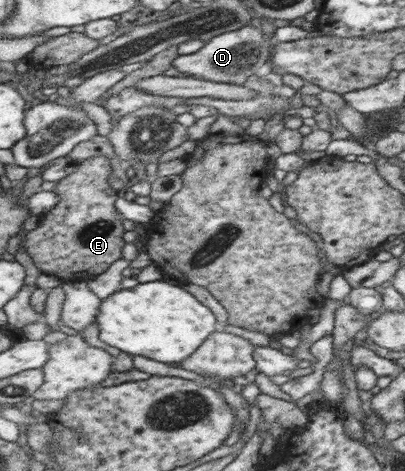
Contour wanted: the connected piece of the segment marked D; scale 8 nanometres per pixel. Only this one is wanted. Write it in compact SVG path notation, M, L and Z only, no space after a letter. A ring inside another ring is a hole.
M250 25L236 28L232 31L224 31L210 37L202 48L192 54L178 55L171 62L171 67L182 74L182 77L191 77L197 80L210 80L228 84L243 85L246 79L252 75L258 75L264 71L264 61L270 54L268 40L260 28Z

